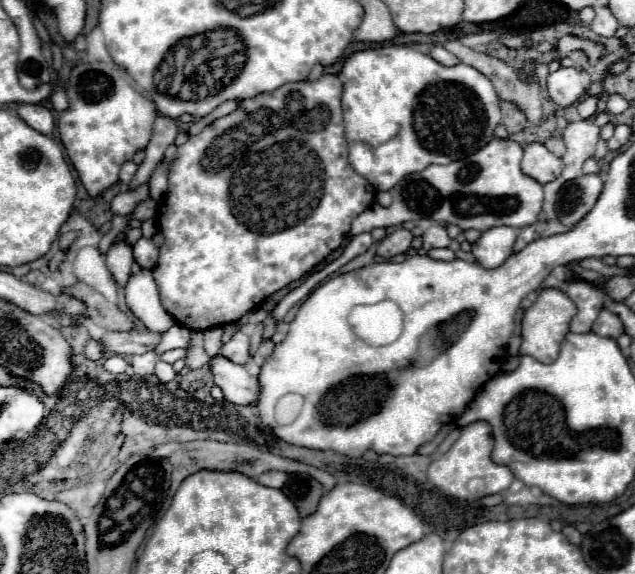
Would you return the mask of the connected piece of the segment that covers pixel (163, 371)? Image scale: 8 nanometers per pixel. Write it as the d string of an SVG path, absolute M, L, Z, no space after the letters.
M162 359L156 363L156 377L158 377L162 383L170 383L176 375L178 375L178 373L174 371L174 367L172 367L170 363L166 363L166 361L162 361Z

